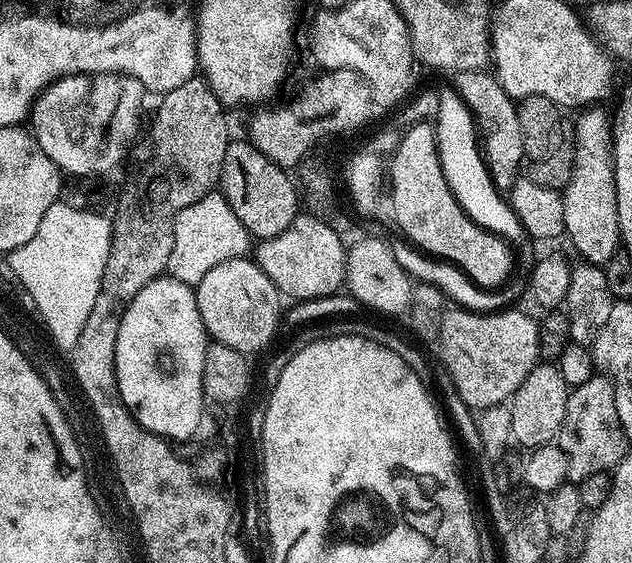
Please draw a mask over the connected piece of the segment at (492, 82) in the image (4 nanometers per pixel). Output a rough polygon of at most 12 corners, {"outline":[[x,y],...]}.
{"outline":[[486,69],[453,87],[481,131],[495,186],[525,158],[516,103]]}

